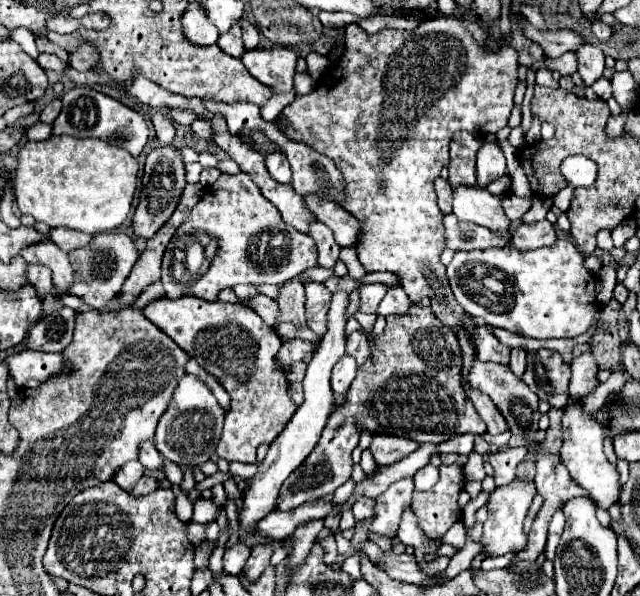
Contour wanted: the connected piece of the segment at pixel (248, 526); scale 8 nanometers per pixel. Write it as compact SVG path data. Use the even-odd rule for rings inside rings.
M344 291L332 295L330 309L328 309L328 331L322 337L322 343L320 343L318 351L314 353L312 361L308 363L308 371L306 371L306 377L304 377L304 403L296 409L296 413L292 415L288 425L282 429L282 433L272 441L264 461L258 463L258 473L252 477L252 483L242 497L238 521L240 521L240 527L248 535L254 535L258 521L262 521L268 513L272 513L276 509L280 485L310 455L316 441L320 439L320 433L322 433L330 413L334 411L334 395L332 395L332 389L330 389L330 373L332 373L332 367L336 365L336 361L340 361L340 357L344 355L344 345L346 345L346 331L344 329L346 329L346 321L348 321L348 315L346 315L348 303L350 301L348 301L348 295Z

